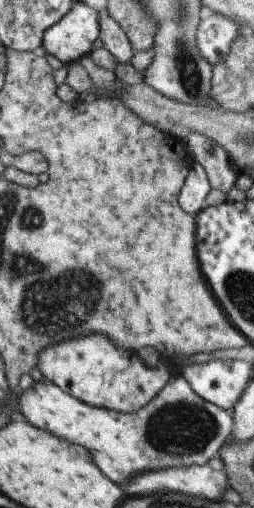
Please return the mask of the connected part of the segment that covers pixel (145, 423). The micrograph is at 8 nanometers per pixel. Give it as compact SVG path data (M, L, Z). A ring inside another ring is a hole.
M183 375L170 377L164 388L135 413L90 406L48 380L36 381L32 388L22 391L17 404L22 419L89 450L102 474L118 486L136 473L152 469L206 465L230 438L234 422L232 411L198 396Z

